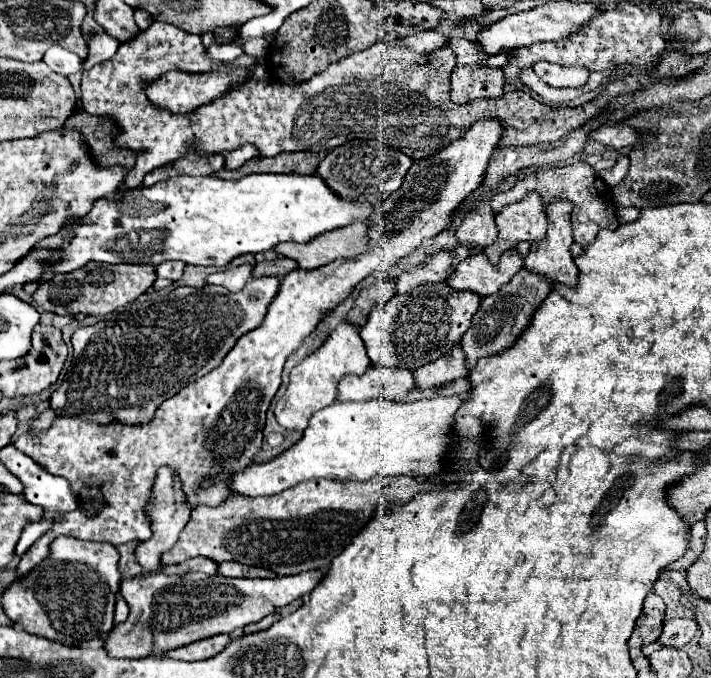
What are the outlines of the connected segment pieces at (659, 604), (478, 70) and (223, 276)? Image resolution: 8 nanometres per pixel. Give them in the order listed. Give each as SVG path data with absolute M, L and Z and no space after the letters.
M650 592L644 600L644 610L642 614L638 616L636 620L636 628L628 640L628 646L644 646L644 644L650 644L650 642L656 642L658 636L662 634L662 620L664 620L664 610L666 610L666 604L664 600Z
M456 66L452 70L450 96L456 104L468 104L478 98L502 96L504 80L498 68L488 66Z
M244 264L244 266L238 266L238 268L228 268L228 270L210 274L206 278L206 284L218 284L218 286L228 288L230 292L240 292L250 276L252 276L252 266Z

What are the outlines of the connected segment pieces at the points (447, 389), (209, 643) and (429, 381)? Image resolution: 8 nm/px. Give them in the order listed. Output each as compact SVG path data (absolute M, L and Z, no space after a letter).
M466 378L462 380L454 380L450 384L444 384L438 394L440 396L464 396L470 390L470 384L466 384Z
M210 636L210 640L198 640L194 644L186 644L182 648L174 648L174 650L168 650L166 656L174 658L174 660L184 660L184 662L190 662L190 660L206 660L214 654L218 654L222 648L226 648L230 636Z
M458 344L448 356L442 356L430 364L424 364L414 372L414 380L420 388L438 388L444 384L444 380L462 378L468 374L466 356L462 346Z

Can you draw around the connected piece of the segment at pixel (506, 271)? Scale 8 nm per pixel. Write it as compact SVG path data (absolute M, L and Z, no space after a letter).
M516 248L506 250L496 266L490 264L484 252L478 252L476 256L468 256L462 260L462 264L458 264L454 276L448 278L448 284L454 290L476 292L484 298L498 292L498 288L502 288L502 284L506 284L506 280L510 280L510 276L514 276L522 266L524 258Z

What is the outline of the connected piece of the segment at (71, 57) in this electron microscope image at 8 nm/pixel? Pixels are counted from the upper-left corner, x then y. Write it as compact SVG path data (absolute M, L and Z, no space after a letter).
M52 46L46 52L44 62L50 66L50 70L54 70L54 72L66 76L66 78L80 70L80 58L74 52L62 48L62 46Z

